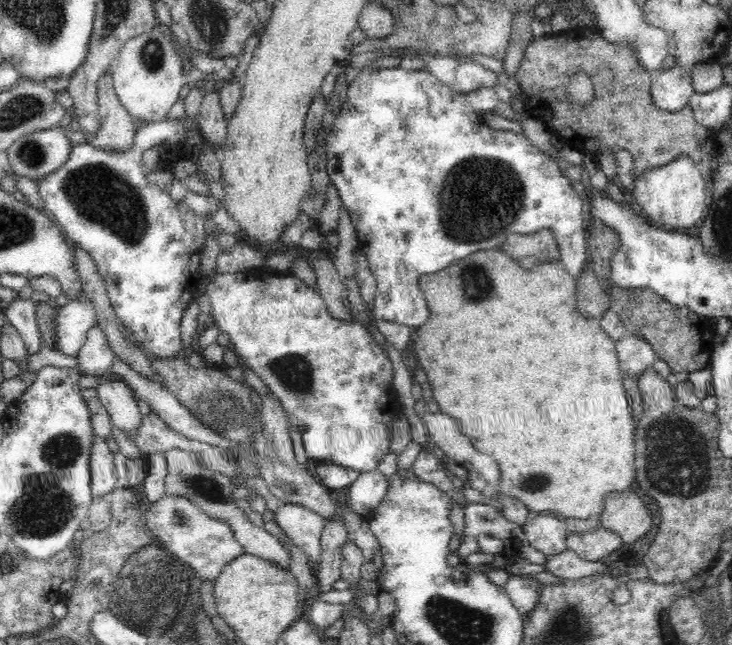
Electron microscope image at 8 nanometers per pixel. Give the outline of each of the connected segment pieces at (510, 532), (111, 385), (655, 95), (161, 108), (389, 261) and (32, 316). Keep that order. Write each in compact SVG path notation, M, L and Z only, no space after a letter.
M468 502L463 511L466 526L459 546L461 564L465 565L465 558L479 551L478 537L481 534L499 538L504 542L506 551L516 553L530 563L546 562L546 555L528 544L523 526L507 520L494 506Z
M110 375L102 379L95 389L114 425L125 432L128 440L136 437L142 426L142 416L134 399L135 392L124 380Z
M676 63L672 68L652 75L650 96L660 110L682 110L688 105L692 92L691 67Z
M156 26L149 33L140 34L126 42L109 70L123 108L131 114L135 122L147 124L166 120L172 105L182 98L188 83L181 68L182 61L173 44Z
M366 65L362 67L355 80L349 84L346 100L336 116L329 135L324 137L326 149L326 171L331 184L336 186L342 208L348 210L352 223L358 235L358 251L365 254L368 267L377 281L375 305L372 313L376 321L389 321L406 327L420 327L428 322L430 310L426 297L420 290L422 274L437 273L457 260L476 253L479 250L499 248L508 235L537 233L542 229L550 229L559 246L560 261L566 273L574 280L582 274L583 266L588 262L586 236L587 236L587 206L585 200L580 198L572 186L572 180L560 170L558 162L549 154L538 150L523 133L516 134L511 130L495 130L482 122L482 119L467 101L466 94L456 87L450 88L442 84L433 74L422 71L407 71L400 66L380 68Z
M14 298L8 308L4 309L8 323L22 337L28 356L40 352L41 332L37 322L36 303L29 299Z

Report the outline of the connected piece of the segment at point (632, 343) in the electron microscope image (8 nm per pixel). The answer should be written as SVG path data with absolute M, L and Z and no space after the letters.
M627 333L619 342L615 342L621 371L628 376L638 377L642 370L653 366L656 354L652 345L635 334Z

